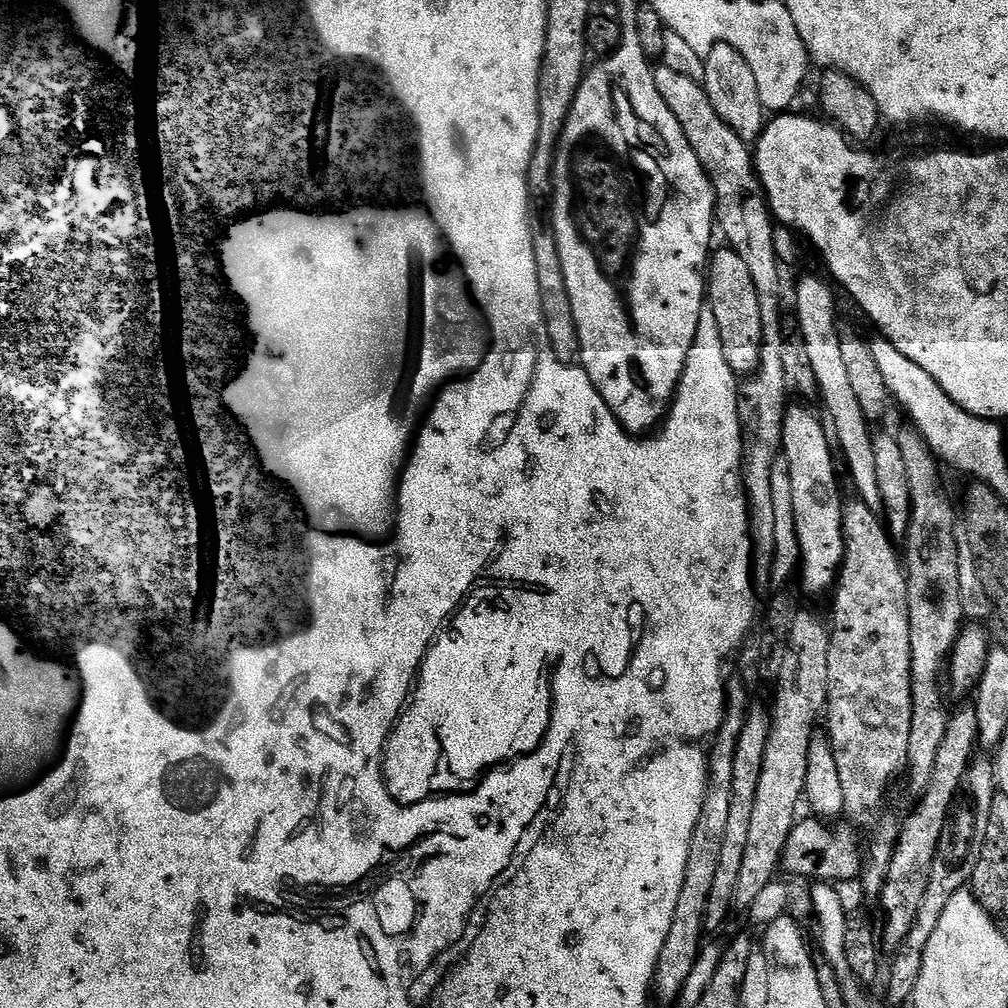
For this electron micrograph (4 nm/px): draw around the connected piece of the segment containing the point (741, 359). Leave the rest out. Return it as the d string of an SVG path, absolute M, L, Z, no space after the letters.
M727 246L718 248L711 253L706 269L706 307L712 311L718 322L718 334L722 337L722 354L726 354L726 362L730 362L732 371L737 374L751 374L755 372L760 361L762 342L757 291L750 279L750 270L743 264L742 258L738 258L734 249Z

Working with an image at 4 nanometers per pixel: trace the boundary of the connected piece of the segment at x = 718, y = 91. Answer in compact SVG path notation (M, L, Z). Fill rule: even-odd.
M716 44L705 55L705 78L702 81L714 110L747 144L755 143L766 123L766 111L761 104L756 79L742 54L726 44Z

